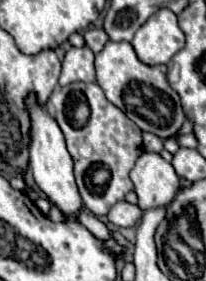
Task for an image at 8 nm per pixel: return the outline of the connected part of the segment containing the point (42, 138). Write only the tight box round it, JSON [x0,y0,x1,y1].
[27,98,83,222]

